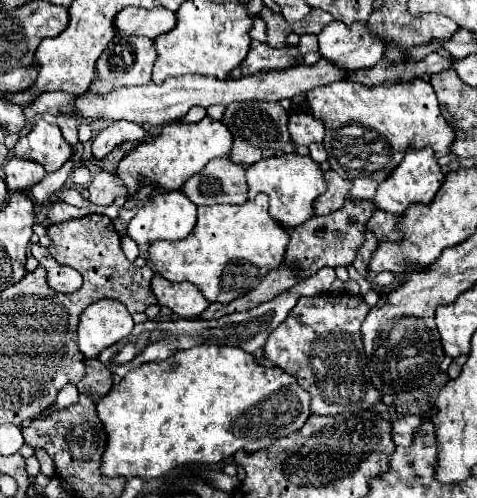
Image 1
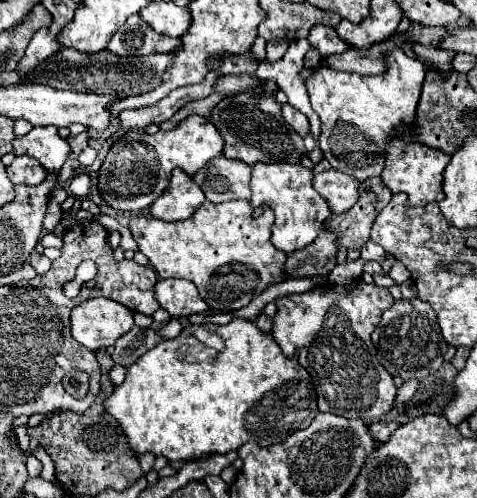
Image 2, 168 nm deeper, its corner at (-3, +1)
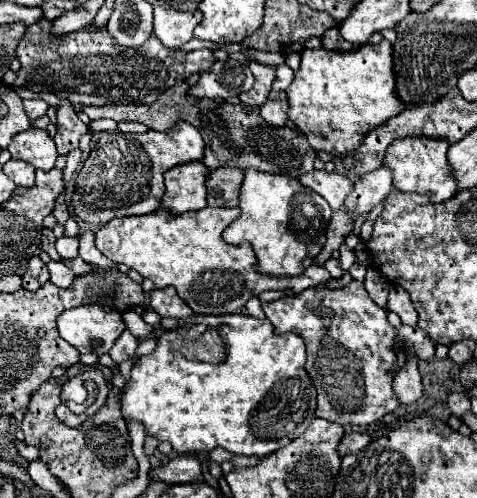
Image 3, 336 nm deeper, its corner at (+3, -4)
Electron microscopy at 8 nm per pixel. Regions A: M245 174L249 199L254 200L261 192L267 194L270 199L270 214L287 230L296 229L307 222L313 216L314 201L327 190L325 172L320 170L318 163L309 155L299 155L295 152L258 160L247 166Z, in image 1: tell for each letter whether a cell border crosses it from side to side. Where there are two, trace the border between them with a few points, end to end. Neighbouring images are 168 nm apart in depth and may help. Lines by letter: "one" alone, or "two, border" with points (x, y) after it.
A: one

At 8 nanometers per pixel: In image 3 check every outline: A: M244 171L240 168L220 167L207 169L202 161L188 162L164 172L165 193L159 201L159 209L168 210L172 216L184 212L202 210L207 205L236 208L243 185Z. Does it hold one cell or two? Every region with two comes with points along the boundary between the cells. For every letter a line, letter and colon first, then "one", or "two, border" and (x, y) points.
A: two, border (208, 169), (205, 175), (205, 198), (207, 204)

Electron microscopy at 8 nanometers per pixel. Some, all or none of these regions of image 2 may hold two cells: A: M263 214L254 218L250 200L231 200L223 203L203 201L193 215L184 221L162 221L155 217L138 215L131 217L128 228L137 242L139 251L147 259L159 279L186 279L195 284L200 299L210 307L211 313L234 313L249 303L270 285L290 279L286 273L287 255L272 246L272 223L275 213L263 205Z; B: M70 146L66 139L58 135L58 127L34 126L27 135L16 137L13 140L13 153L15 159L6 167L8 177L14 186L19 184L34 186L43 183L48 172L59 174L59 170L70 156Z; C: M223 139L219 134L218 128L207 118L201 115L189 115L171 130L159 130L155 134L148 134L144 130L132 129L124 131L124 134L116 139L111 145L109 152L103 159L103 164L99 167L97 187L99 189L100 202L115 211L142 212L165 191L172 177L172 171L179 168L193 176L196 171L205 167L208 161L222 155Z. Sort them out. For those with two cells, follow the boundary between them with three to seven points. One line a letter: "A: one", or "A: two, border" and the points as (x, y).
A: one
B: two, border (16, 156), (31, 156), (48, 171)
C: one

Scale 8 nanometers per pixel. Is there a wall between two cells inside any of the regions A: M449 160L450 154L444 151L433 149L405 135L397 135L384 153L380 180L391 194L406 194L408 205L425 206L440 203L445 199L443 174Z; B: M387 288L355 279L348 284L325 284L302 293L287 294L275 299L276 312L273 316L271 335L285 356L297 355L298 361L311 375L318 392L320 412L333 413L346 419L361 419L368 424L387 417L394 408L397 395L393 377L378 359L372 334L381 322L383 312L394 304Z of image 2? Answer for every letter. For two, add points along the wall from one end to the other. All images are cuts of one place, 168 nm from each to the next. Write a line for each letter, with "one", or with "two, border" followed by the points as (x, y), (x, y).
A: one
B: one

